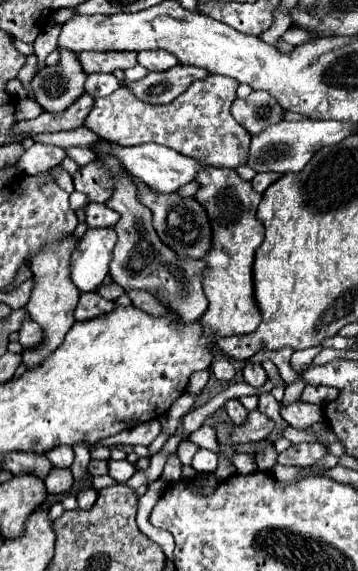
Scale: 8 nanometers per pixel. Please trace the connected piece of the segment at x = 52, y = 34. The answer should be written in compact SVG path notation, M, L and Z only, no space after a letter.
M48 26L36 40L34 40L34 50L36 50L36 58L38 58L38 64L36 64L36 72L40 72L44 66L46 66L46 56L50 52L54 52L58 48L58 37L60 35L61 26Z

